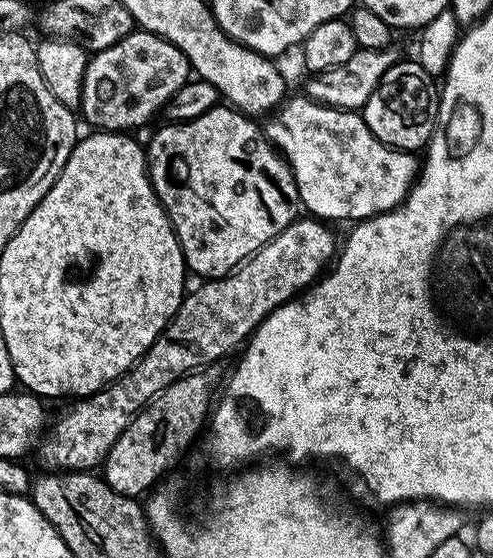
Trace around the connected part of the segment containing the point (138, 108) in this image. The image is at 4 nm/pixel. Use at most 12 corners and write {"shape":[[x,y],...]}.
{"shape":[[135,29],[87,60],[78,109],[132,131],[160,113],[190,60]]}

